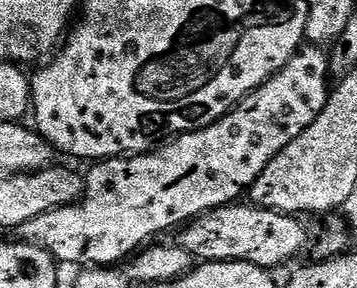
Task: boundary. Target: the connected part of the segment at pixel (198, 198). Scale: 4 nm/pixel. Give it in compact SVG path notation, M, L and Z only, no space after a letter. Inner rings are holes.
M322 46L303 47L288 62L288 66L284 66L284 70L280 70L271 80L264 82L264 86L239 100L228 115L212 126L173 137L153 152L139 156L113 156L110 160L97 161L91 167L94 169L85 173L86 191L77 204L66 204L63 208L40 214L40 218L32 218L32 222L16 229L17 235L22 235L19 237L25 243L47 248L62 266L121 265L131 254L161 237L158 236L161 232L166 232L169 228L181 229L205 212L235 203L241 197L238 195L241 192L243 195L253 186L256 178L260 178L264 166L268 166L268 162L272 162L272 158L276 158L276 154L280 154L280 150L284 150L288 142L300 138L300 134L304 134L304 130L308 130L308 126L316 122L331 91L332 77L327 49Z

